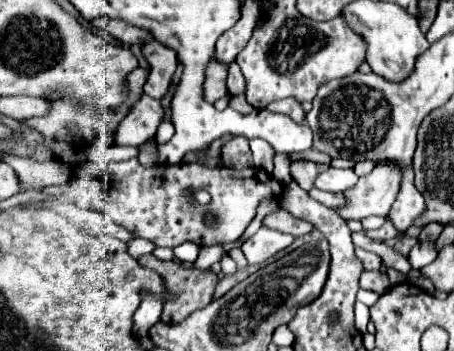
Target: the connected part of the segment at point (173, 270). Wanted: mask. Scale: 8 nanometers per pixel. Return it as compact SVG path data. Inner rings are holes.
M147 254L147 256L141 256L139 258L139 264L145 266L145 268L151 268L155 272L159 272L165 280L165 286L177 294L175 300L163 304L163 314L161 314L161 322L167 322L167 324L177 324L181 320L185 320L191 312L199 310L199 308L205 308L209 302L211 302L211 296L213 296L213 290L217 286L217 276L207 272L207 270L197 270L197 268L187 268L183 262L163 262L159 258L155 258L153 254Z

